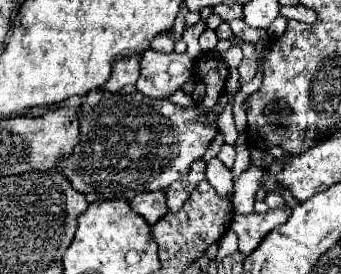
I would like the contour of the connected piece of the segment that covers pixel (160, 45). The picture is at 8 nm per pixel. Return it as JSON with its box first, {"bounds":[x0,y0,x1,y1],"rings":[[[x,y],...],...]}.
{"bounds":[152,35,174,53],"rings":[[[160,35],[160,37],[156,37],[156,39],[152,41],[152,49],[156,49],[156,51],[164,51],[164,53],[172,53],[172,49],[174,49],[174,41],[172,41],[168,35]]]}

